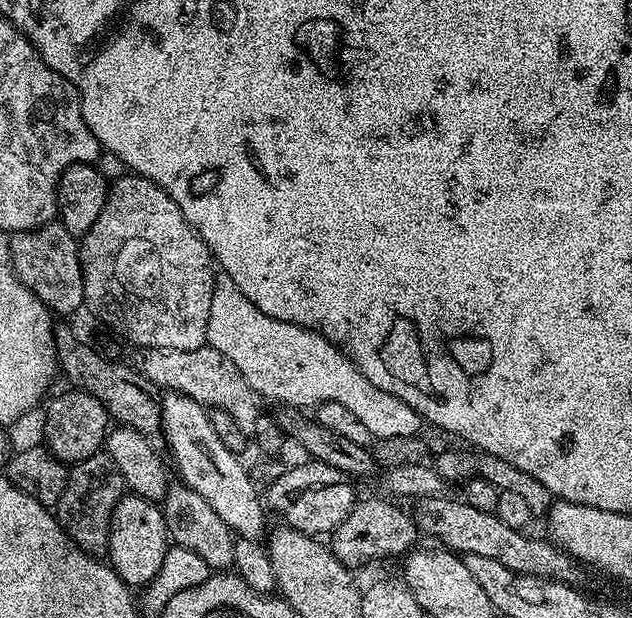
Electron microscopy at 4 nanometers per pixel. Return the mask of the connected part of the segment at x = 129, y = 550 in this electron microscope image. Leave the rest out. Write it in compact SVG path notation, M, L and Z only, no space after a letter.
M132 492L113 509L113 519L109 529L109 553L107 561L126 586L144 588L163 568L163 556L169 551L171 539L165 527L165 516L160 505L148 502Z

